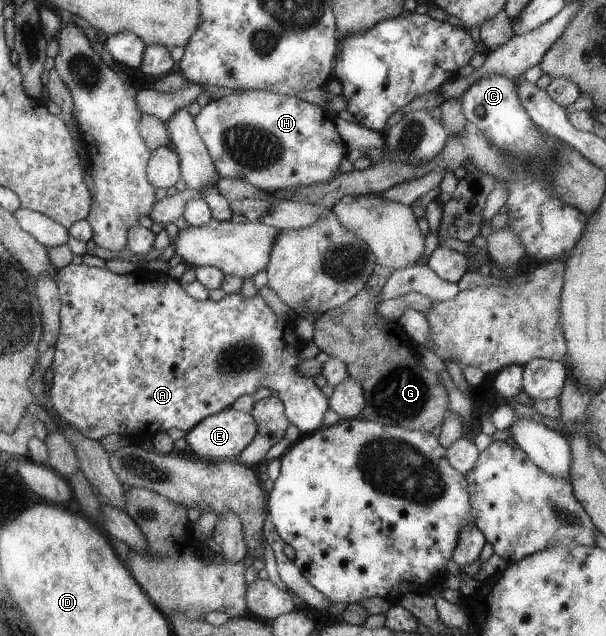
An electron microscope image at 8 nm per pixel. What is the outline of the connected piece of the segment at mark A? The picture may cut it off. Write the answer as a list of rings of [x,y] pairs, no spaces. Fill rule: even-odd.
[[[71,262],[65,267],[57,269],[57,283],[61,291],[61,328],[52,364],[54,376],[52,376],[52,386],[49,388],[51,405],[68,424],[82,431],[84,436],[100,441],[104,436],[116,433],[140,444],[145,439],[152,439],[157,432],[166,432],[170,428],[179,428],[182,432],[188,432],[192,427],[196,427],[202,419],[229,409],[237,398],[246,396],[246,394],[252,396],[259,388],[269,388],[276,394],[283,402],[289,424],[297,426],[302,436],[311,435],[321,430],[329,400],[320,391],[320,387],[316,385],[313,377],[299,372],[303,361],[301,348],[304,343],[301,337],[297,335],[291,320],[278,318],[259,292],[251,297],[245,297],[241,292],[235,292],[225,294],[220,301],[212,301],[209,298],[197,301],[185,291],[178,280],[160,271],[150,271],[142,268],[135,269],[125,275],[118,275],[106,267],[91,267],[84,263],[76,265]]]

